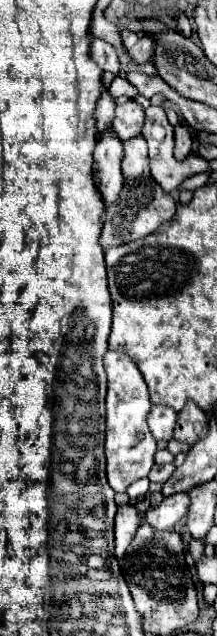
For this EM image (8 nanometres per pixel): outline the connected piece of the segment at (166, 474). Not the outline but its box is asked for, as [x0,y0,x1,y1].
[147,463,175,483]

